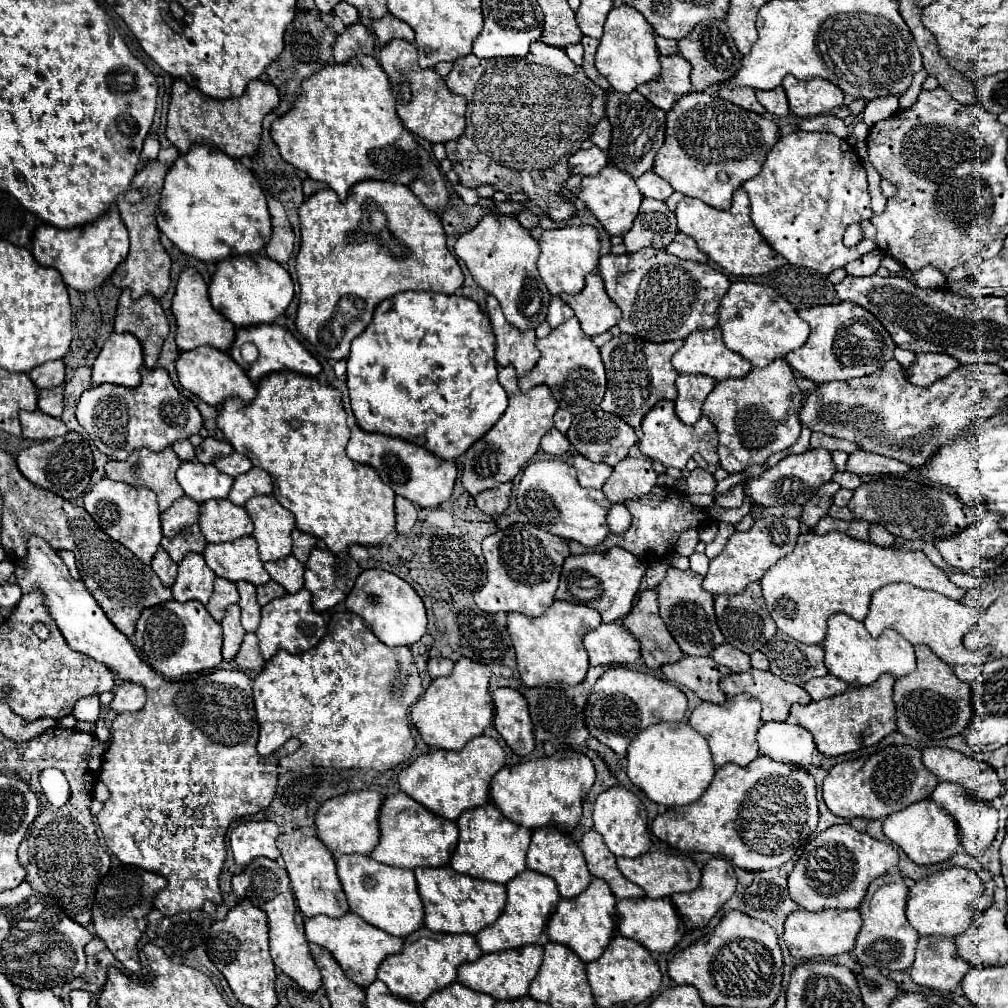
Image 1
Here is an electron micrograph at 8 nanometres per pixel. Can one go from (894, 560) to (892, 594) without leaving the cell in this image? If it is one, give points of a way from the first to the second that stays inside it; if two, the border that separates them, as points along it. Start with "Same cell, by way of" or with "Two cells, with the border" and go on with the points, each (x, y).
Two cells, with the border (864, 622), (869, 611), (872, 595), (878, 589), (897, 582), (911, 583), (914, 587), (936, 591), (936, 593), (950, 597), (950, 599), (961, 601)

